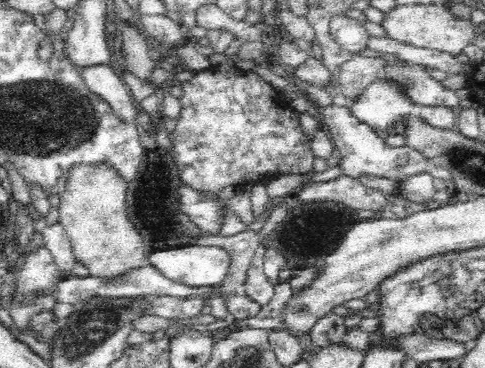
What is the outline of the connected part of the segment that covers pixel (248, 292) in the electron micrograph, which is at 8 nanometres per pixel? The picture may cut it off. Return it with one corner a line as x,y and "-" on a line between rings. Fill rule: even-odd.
259,246
255,249
243,287
243,294
261,307
269,304
275,294
274,287
269,283
268,278
263,273
265,253
265,246

